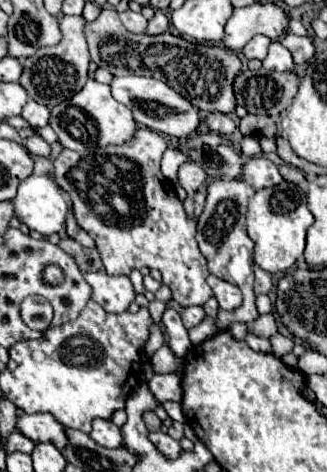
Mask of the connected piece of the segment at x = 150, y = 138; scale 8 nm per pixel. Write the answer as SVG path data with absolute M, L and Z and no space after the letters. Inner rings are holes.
M139 126L131 140L117 146L103 146L87 152L63 150L53 160L55 180L71 198L71 206L75 218L79 220L79 226L95 240L107 274L129 276L131 270L157 268L163 274L163 284L171 288L173 300L177 300L183 308L203 306L213 296L213 290L205 282L209 276L207 260L203 260L203 254L197 248L197 240L195 240L197 222L187 220L183 204L173 192L171 180L167 180L159 170L165 148L167 142L161 134L157 134L151 128Z

